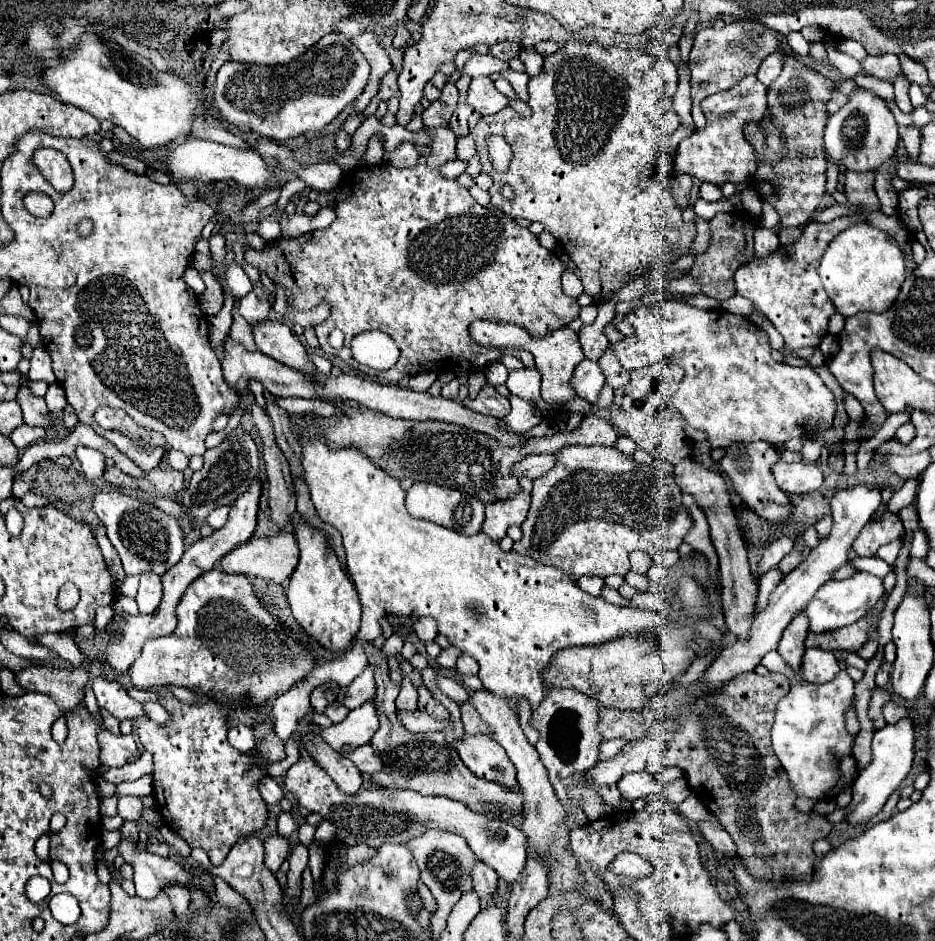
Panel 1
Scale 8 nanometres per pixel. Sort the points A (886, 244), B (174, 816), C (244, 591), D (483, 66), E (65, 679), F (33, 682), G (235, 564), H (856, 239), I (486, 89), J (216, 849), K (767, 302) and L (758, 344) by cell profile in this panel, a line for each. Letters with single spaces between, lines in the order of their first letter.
A H
B J
C
D
E F
G
I
K
L

